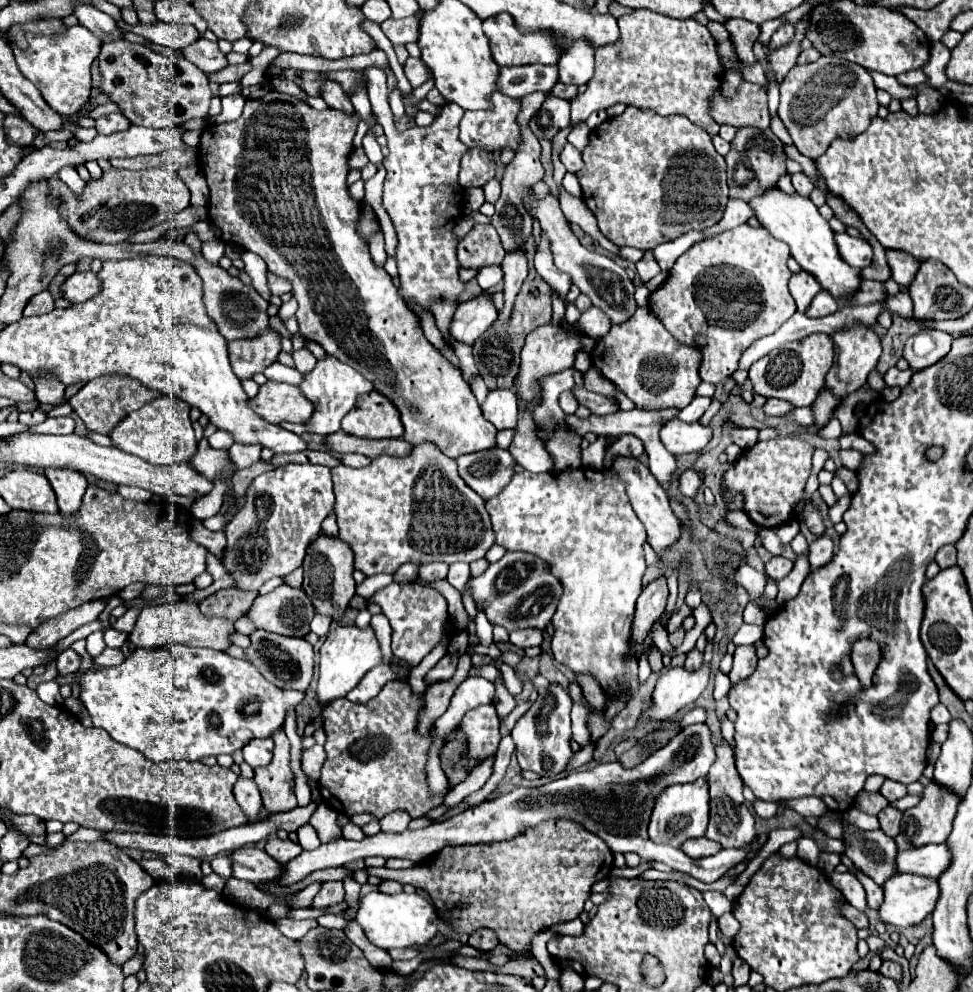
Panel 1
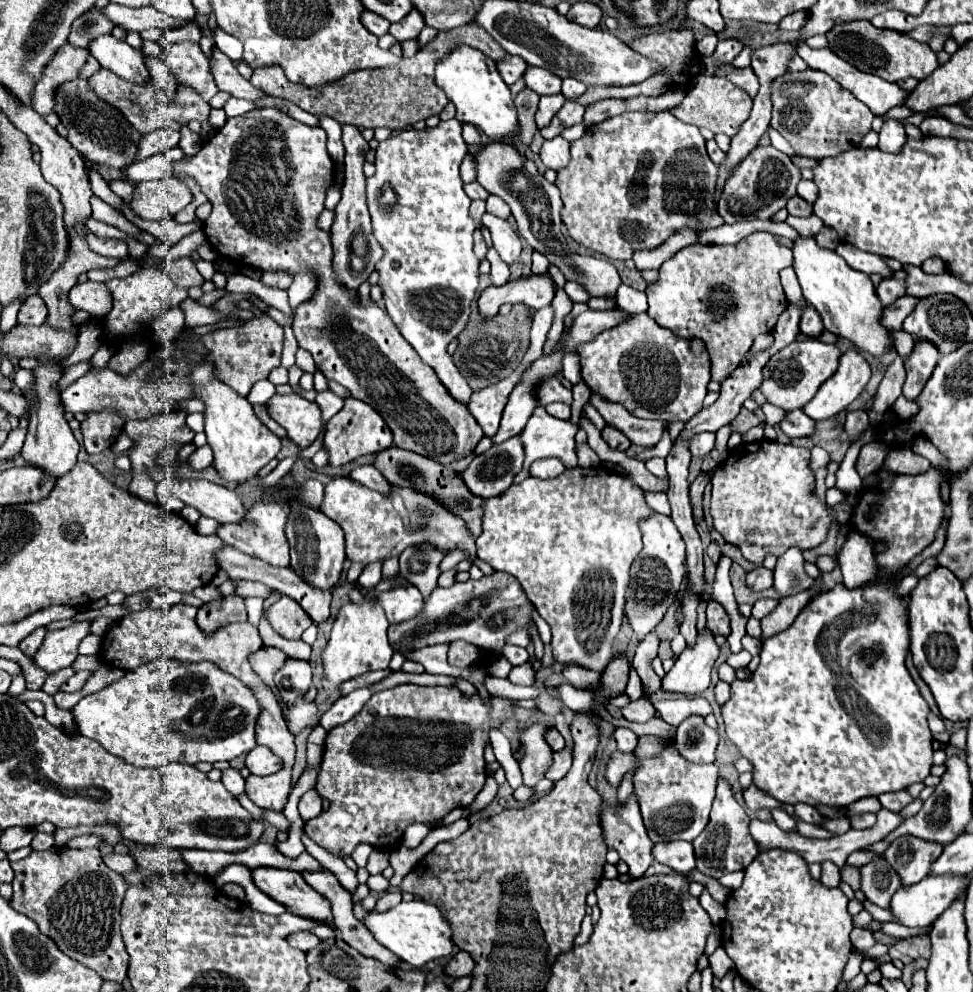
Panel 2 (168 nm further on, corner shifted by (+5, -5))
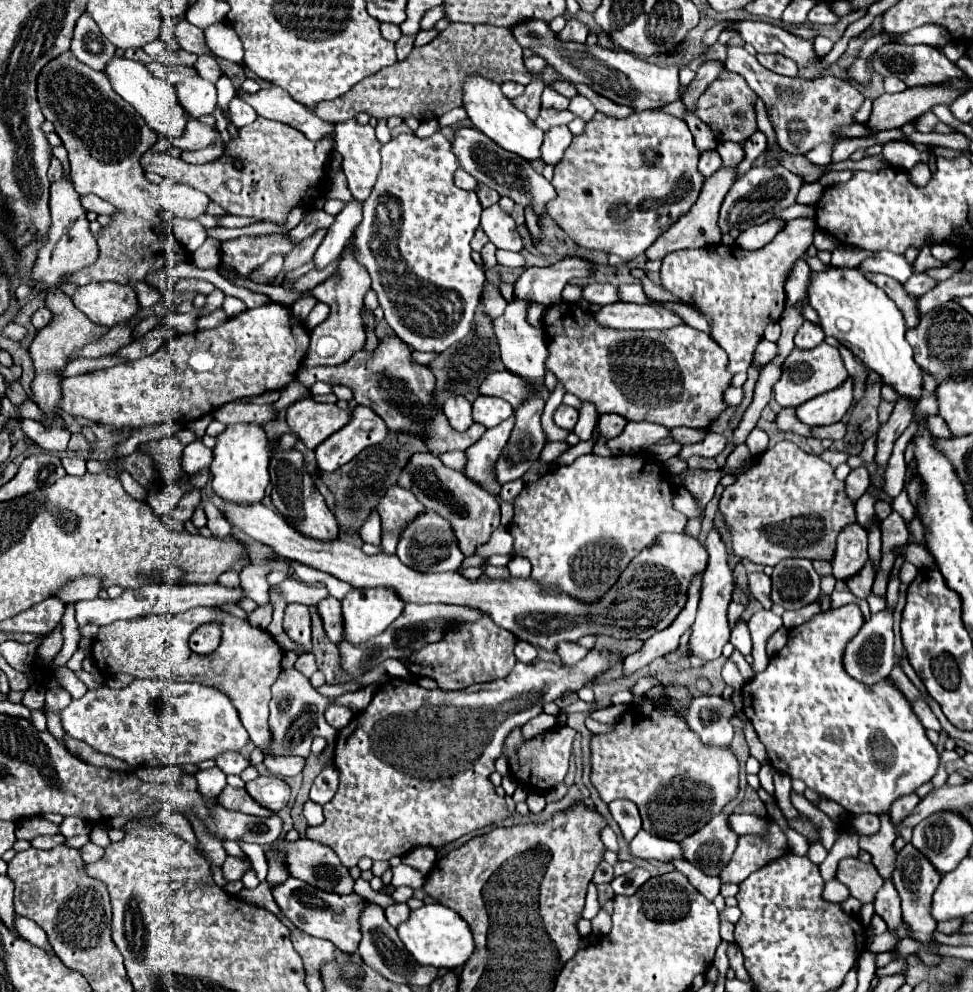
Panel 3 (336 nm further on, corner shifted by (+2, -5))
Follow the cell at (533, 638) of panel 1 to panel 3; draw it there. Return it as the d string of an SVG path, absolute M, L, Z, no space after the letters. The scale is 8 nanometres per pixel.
M518 641L514 653L516 653L516 659L522 661L522 663L532 663L532 661L536 659L536 649L530 647L530 643L522 643L522 641Z

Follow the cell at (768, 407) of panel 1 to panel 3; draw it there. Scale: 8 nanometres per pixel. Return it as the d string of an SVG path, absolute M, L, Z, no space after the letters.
M834 423L834 425L830 425L830 427L810 427L810 431L812 431L812 435L816 437L816 439L842 439L844 437L844 433L846 433L846 425L844 423Z

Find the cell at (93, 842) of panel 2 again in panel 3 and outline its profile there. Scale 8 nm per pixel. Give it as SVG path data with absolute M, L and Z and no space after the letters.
M50 835L50 837L36 837L32 841L32 847L36 847L36 849L52 849L52 847L58 847L58 845L64 845L64 843L66 843L64 835Z

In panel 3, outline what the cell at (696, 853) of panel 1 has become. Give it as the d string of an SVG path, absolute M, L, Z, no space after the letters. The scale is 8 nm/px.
M640 831L632 843L630 843L632 855L640 859L656 859L662 863L672 863L674 859L684 859L682 845L674 843L670 839L658 839L656 835L650 835L646 831Z

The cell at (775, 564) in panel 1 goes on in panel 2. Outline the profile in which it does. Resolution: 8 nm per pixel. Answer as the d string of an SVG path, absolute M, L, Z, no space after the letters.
M757 567L757 569L753 569L751 573L747 573L747 579L745 579L745 583L747 583L747 587L751 587L753 591L763 591L763 589L769 589L773 583L771 583L771 579L773 579L773 575L771 575L771 569L765 569L765 567Z

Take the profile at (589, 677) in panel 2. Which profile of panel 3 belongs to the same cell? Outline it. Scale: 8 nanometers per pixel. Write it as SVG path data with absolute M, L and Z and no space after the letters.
M564 641L564 643L558 643L558 647L556 647L556 653L558 653L558 657L562 659L562 663L574 665L574 663L578 663L578 661L582 661L582 659L586 657L588 649L580 647L580 645L572 643L572 641Z

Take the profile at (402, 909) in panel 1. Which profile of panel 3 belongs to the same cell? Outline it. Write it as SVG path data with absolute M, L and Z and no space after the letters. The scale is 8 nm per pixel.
M426 903L420 909L410 911L408 919L398 925L398 937L410 951L410 955L416 959L416 963L432 967L456 969L464 965L474 951L474 939L468 923L456 911L440 903Z

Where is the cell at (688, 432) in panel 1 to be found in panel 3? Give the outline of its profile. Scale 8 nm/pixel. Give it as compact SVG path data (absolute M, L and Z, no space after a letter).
M712 431L706 433L706 439L702 443L694 443L694 445L686 445L684 447L684 455L692 457L692 455L700 455L700 457L716 457L722 449L726 447L726 437L716 435Z

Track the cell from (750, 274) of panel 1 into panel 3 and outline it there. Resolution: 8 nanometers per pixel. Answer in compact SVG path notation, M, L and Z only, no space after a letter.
M792 219L762 249L746 251L740 245L710 245L702 249L682 249L662 259L662 287L682 303L698 307L710 325L710 337L728 353L728 371L746 373L752 353L764 335L766 325L778 323L786 307L786 275L794 261L812 245L814 219Z

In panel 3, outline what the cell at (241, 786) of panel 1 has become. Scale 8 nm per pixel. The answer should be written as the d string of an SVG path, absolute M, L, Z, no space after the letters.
M226 753L226 755L216 757L216 765L226 775L240 775L248 767L248 761L240 753Z

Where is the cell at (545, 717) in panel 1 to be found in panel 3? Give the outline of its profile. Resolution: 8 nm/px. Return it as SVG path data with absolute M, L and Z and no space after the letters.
M530 791L530 793L528 793L528 797L526 797L526 803L528 803L530 811L534 811L534 813L542 811L542 809L544 809L544 805L546 805L544 795L542 795L542 793L538 793L538 791Z

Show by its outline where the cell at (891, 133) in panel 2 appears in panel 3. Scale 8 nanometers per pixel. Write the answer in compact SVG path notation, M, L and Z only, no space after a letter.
M888 141L882 145L882 155L884 159L898 169L910 171L918 161L928 161L928 153L916 151L910 143L906 141Z

